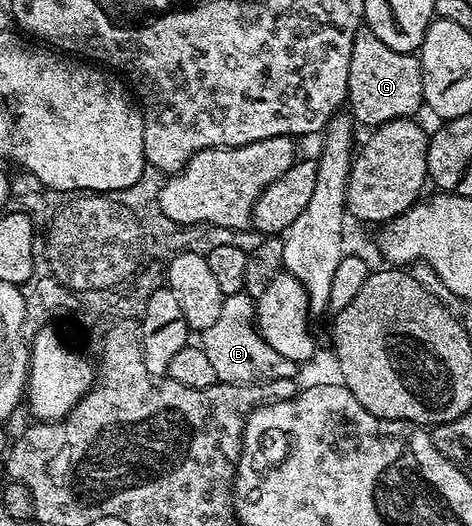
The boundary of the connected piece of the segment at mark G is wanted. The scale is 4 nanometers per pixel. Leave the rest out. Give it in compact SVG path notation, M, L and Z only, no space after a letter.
M360 29L354 36L354 48L350 48L346 106L351 117L359 125L361 122L367 128L375 128L395 118L413 117L417 113L415 110L421 109L423 101L419 57L415 53L394 52L394 48L386 48L372 30Z

